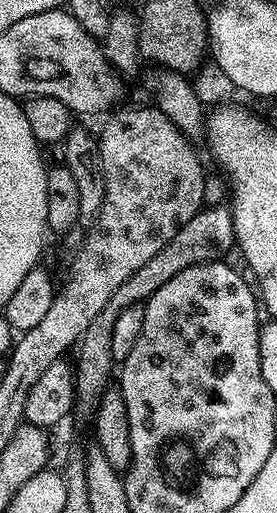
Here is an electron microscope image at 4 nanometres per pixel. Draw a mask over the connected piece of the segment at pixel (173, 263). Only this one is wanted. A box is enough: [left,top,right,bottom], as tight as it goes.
[74,204,236,401]

